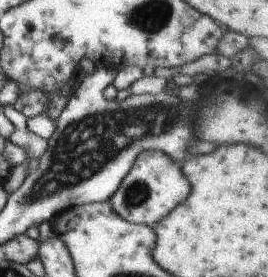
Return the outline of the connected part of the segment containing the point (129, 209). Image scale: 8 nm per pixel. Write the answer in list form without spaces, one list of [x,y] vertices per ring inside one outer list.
[[[145,150],[135,157],[127,175],[123,177],[107,203],[121,219],[153,228],[171,210],[183,203],[185,197],[189,195],[189,189],[190,183],[183,175],[180,164],[168,158],[162,151]]]

